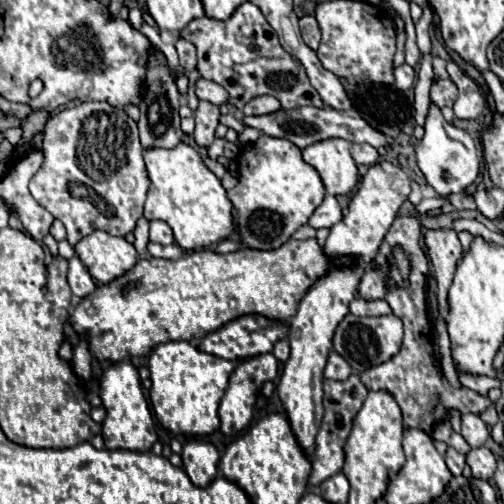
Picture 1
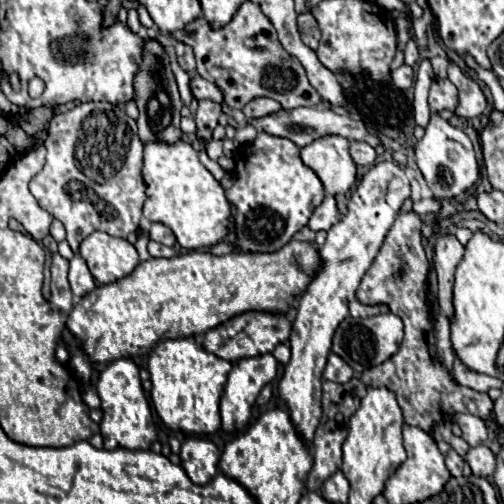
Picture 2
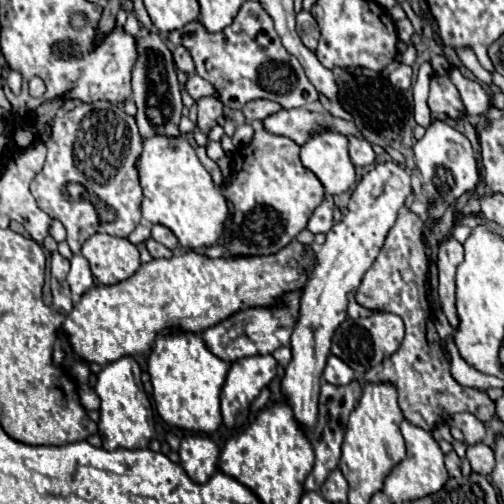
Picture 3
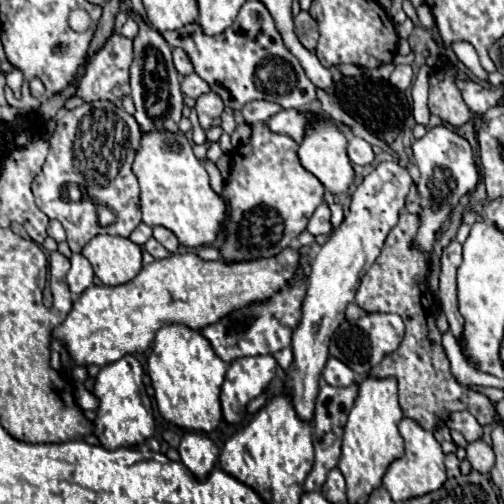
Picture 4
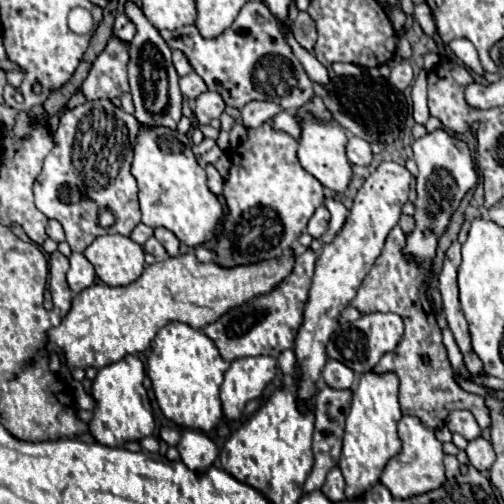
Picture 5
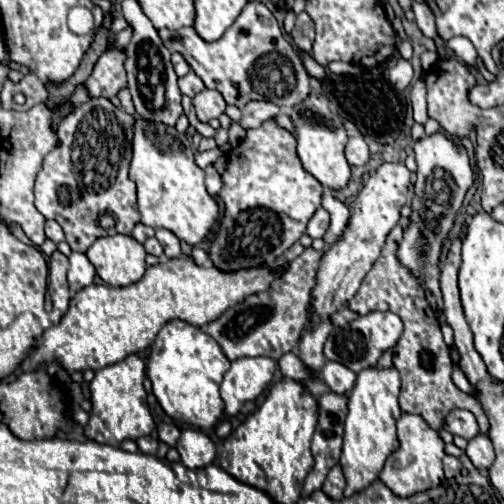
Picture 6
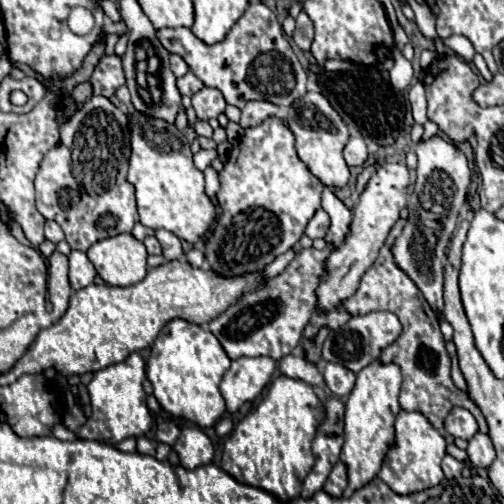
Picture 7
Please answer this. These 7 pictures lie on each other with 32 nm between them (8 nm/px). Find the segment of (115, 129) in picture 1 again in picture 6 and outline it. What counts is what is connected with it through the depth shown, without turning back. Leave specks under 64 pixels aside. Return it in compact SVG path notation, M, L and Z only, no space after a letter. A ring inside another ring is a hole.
M90 98L62 118L56 134L58 144L44 158L34 184L36 208L64 228L66 242L74 252L86 252L100 236L130 234L140 222L136 184L128 176L134 118L116 108L108 98ZM102 214L112 214L114 226L102 228Z

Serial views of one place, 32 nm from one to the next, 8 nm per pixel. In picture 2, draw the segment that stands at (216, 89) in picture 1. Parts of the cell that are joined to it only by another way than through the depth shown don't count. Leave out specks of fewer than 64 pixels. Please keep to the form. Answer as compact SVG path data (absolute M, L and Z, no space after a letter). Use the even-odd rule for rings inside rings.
M194 76L190 82L190 90L198 100L212 100L212 102L224 102L224 92L220 92L220 88L200 76Z

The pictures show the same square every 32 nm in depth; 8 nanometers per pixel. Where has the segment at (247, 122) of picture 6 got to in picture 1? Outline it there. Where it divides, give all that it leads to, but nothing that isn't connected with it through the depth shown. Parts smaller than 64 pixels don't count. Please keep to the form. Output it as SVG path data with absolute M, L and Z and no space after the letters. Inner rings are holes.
M256 96L252 98L244 108L242 112L246 116L260 116L260 114L270 114L270 112L276 112L280 110L280 102L274 98L274 96Z

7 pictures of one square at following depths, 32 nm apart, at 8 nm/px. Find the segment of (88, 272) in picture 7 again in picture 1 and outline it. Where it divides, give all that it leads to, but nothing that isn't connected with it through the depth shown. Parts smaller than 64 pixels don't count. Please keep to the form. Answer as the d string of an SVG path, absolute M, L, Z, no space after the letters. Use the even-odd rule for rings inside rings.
M76 256L68 262L68 286L70 286L72 294L78 298L86 298L96 288L92 276L86 272L86 268L82 266L82 262Z

